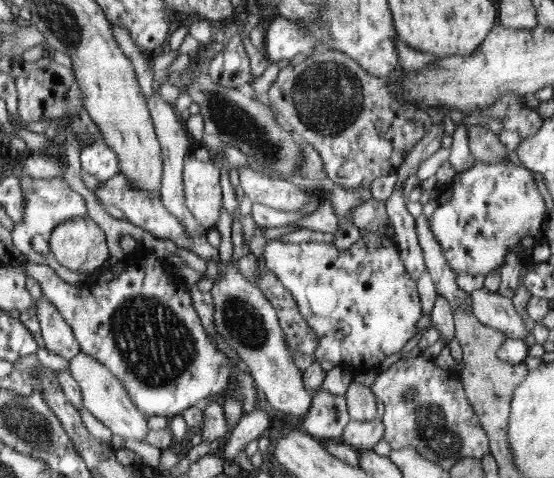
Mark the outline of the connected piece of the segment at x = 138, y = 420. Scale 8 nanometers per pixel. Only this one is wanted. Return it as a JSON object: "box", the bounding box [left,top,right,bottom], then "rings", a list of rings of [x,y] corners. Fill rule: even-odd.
{"box":[69,352,150,441],"rings":[[[80,352],[70,360],[69,373],[81,387],[82,405],[88,409],[103,425],[109,427],[113,434],[125,439],[138,439],[145,441],[150,433],[147,425],[147,415],[130,399],[129,392],[121,380],[110,368],[99,363],[98,359],[91,355]]]}

